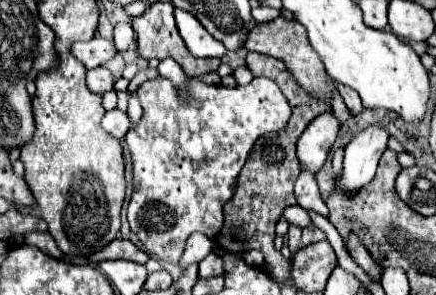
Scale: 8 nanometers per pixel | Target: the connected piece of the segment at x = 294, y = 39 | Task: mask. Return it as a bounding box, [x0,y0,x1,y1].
[245,17,337,103]

